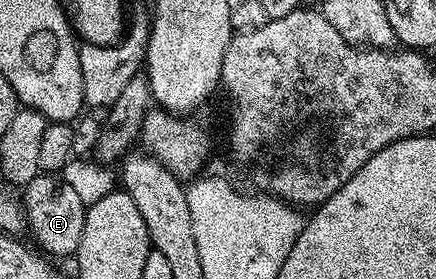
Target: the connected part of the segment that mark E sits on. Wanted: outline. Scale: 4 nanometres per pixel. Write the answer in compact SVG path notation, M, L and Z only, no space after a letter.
M41 173L33 177L33 181L22 188L21 206L26 230L31 230L36 243L34 246L40 252L48 256L74 256L75 250L81 245L81 229L85 229L88 204L81 201L80 195L71 188L69 181L63 179L62 174Z

